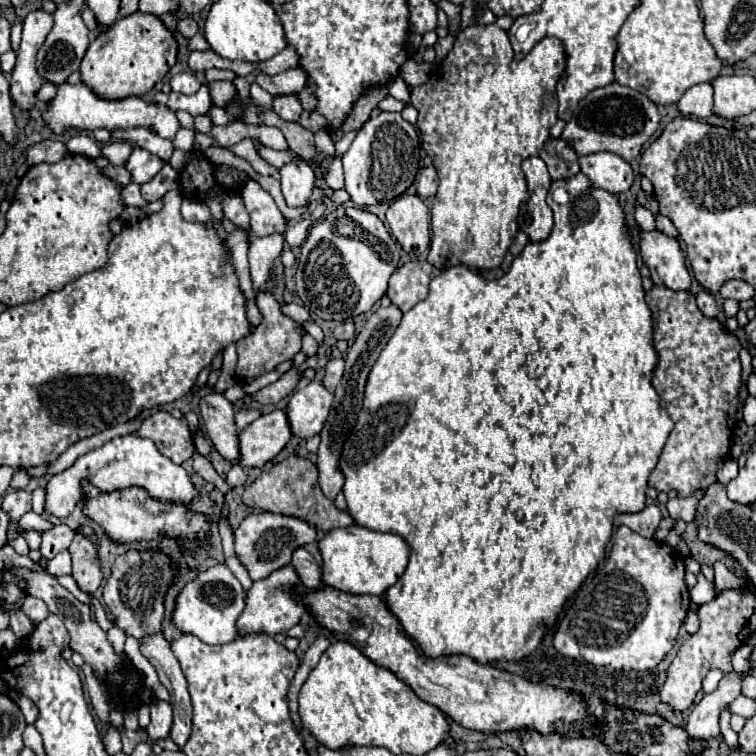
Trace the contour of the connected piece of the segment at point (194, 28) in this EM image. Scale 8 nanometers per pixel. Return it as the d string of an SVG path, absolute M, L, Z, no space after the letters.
M190 16L181 18L177 25L177 31L185 38L192 38L198 32L198 30L198 25L193 22L193 18Z

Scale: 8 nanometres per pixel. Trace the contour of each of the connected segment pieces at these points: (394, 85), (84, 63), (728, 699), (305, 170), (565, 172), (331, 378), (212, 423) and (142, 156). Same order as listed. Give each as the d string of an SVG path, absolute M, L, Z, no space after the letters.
M397 78L397 80L393 80L389 84L389 94L391 96L401 96L401 102L409 100L409 90L407 90L407 86L405 86L405 82L401 78Z
M135 12L111 24L91 42L81 60L81 82L103 100L123 100L129 96L145 96L175 64L177 42L165 24L145 12Z
M735 670L723 674L719 686L705 694L703 700L693 706L693 712L687 718L687 732L693 738L713 738L713 734L719 734L719 716L721 712L741 694L741 682L743 676L737 674Z
M305 160L281 168L281 190L285 204L289 208L307 206L313 188L315 188L315 176Z
M551 138L543 146L539 156L547 164L549 174L551 174L553 180L563 180L563 178L571 178L571 176L579 174L577 154L561 138Z
M335 358L335 360L329 360L327 368L325 368L325 376L323 376L323 386L333 392L337 388L337 384L341 382L343 378L343 370L345 370L345 360L343 358Z
M209 392L199 400L199 414L203 418L209 440L215 450L229 462L239 460L239 440L235 428L233 404L217 392Z
M139 146L133 148L133 152L129 154L129 158L125 162L125 168L131 174L131 180L137 184L149 182L161 170L161 166L163 166L163 160L149 154L147 150L141 150Z

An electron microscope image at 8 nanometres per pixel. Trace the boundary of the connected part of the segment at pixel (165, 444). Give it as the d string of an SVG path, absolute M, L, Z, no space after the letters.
M157 410L155 414L147 416L141 422L137 436L153 440L157 450L175 464L183 464L193 456L193 440L185 418L177 420L165 410Z

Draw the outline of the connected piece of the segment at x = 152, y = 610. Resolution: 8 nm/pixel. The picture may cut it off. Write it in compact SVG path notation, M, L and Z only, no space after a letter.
M129 550L115 560L115 570L103 588L103 600L115 616L115 624L129 636L143 638L147 630L159 630L163 620L163 596L171 586L175 568L171 560L159 550Z

